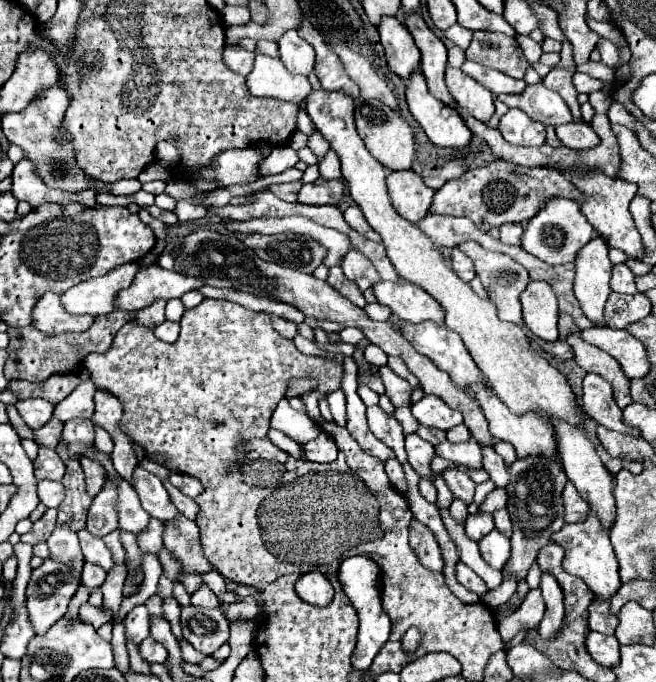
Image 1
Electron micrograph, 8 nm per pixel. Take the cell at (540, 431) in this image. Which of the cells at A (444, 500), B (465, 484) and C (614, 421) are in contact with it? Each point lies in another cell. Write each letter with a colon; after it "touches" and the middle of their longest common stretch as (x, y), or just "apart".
A: apart
B: apart
C: apart

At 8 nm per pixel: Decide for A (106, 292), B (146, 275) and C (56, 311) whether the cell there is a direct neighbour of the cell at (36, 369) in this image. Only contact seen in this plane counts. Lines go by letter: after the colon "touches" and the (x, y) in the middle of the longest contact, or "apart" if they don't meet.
A: touches (104, 314)
B: touches (124, 310)
C: touches (61, 333)

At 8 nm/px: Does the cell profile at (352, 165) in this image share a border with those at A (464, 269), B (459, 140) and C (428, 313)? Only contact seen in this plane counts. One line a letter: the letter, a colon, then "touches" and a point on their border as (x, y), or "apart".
A: touches (460, 278)
B: apart
C: touches (430, 296)

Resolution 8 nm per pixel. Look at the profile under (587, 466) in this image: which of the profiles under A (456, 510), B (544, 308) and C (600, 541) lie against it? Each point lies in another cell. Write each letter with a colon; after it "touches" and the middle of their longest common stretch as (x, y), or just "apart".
A: apart
B: apart
C: touches (599, 520)

